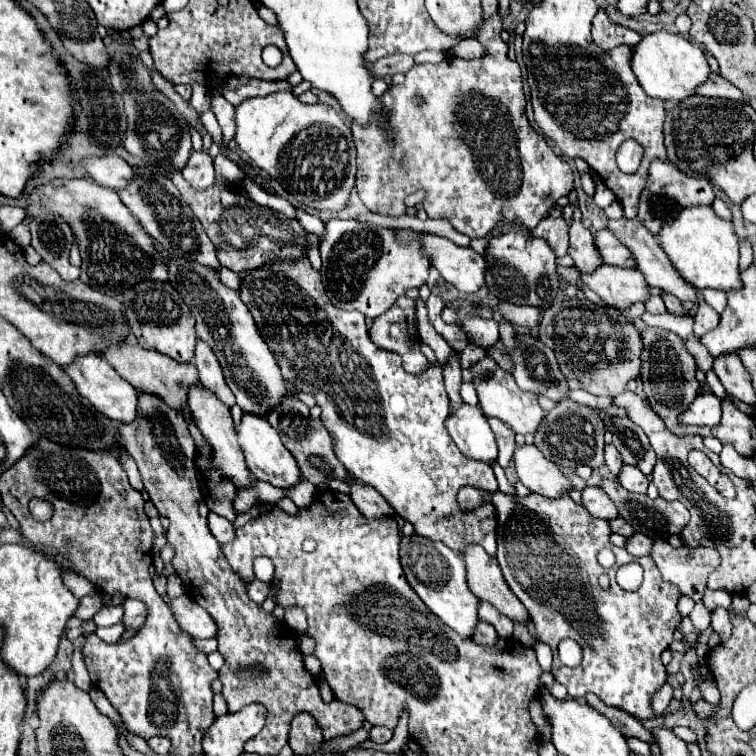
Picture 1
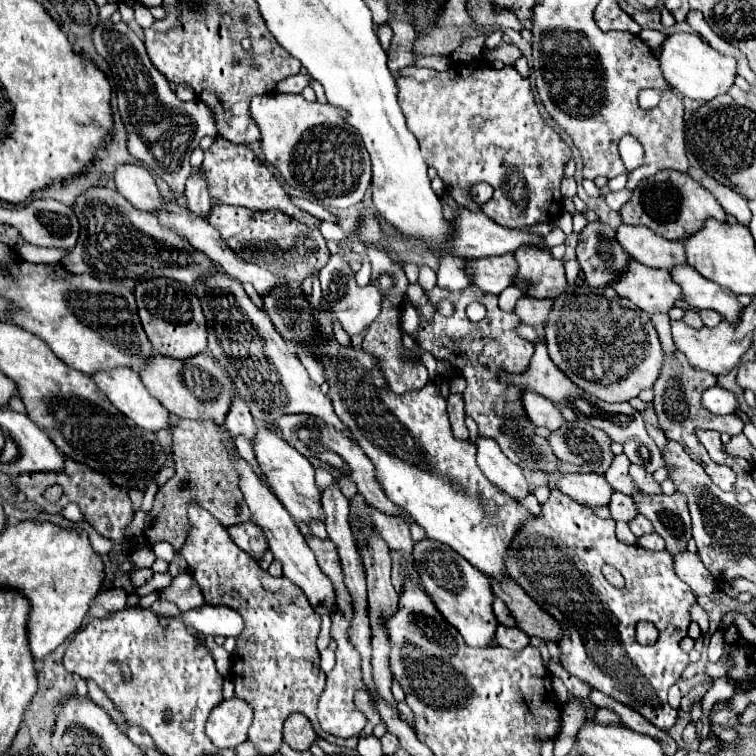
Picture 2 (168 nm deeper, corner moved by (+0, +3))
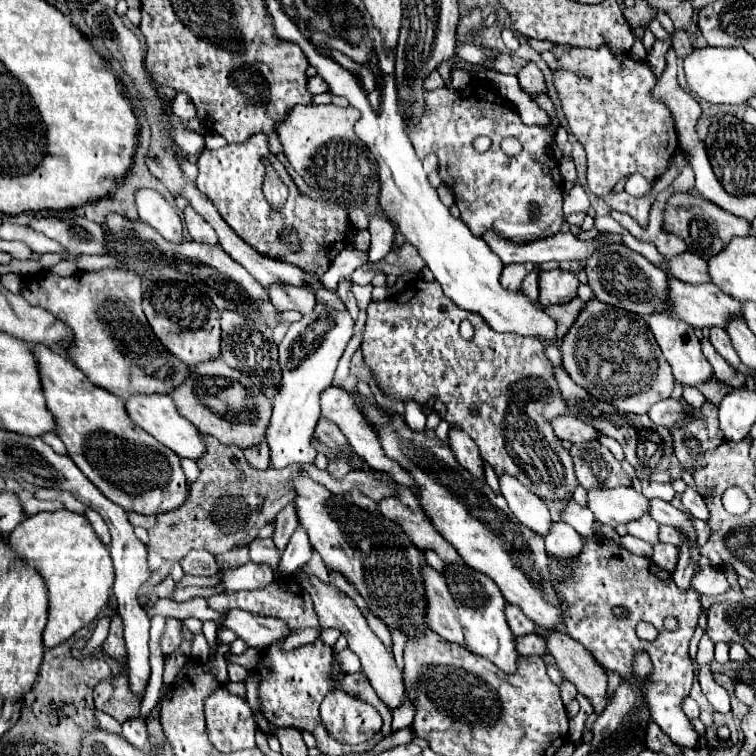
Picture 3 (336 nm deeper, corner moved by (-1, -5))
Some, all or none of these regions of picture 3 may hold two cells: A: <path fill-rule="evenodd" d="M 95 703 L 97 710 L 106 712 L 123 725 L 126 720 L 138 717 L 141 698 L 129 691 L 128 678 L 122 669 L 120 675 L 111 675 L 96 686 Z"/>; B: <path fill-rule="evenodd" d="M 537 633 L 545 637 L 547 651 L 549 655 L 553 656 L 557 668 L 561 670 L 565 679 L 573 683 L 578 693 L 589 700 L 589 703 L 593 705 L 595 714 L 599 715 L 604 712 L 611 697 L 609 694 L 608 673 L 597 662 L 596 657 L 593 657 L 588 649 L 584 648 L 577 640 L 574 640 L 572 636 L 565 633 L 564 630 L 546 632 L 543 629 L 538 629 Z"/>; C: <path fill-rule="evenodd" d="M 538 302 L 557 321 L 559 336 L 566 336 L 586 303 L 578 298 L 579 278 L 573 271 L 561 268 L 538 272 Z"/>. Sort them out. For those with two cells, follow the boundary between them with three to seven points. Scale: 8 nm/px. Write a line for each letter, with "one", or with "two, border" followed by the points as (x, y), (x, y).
A: one
B: one
C: two, border (577, 297), (575, 296), (565, 303), (548, 305), (546, 307)

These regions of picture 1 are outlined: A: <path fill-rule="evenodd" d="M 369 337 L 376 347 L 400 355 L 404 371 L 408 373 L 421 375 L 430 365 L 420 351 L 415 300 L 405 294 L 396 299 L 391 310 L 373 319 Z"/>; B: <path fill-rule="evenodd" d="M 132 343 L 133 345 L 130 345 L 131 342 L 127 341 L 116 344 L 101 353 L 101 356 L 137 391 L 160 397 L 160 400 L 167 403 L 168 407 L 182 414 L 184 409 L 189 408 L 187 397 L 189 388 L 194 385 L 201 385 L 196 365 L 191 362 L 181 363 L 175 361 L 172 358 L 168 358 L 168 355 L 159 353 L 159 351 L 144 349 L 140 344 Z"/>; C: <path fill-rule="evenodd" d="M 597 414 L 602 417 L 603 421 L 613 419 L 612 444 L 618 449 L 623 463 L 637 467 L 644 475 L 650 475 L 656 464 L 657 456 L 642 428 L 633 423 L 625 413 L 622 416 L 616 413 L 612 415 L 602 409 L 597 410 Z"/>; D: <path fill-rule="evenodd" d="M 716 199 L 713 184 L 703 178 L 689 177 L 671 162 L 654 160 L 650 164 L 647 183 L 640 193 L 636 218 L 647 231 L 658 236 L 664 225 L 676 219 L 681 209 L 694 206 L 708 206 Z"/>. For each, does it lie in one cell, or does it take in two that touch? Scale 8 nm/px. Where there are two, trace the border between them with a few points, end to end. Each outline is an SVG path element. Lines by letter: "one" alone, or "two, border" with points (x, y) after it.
A: one
B: one
C: one
D: one

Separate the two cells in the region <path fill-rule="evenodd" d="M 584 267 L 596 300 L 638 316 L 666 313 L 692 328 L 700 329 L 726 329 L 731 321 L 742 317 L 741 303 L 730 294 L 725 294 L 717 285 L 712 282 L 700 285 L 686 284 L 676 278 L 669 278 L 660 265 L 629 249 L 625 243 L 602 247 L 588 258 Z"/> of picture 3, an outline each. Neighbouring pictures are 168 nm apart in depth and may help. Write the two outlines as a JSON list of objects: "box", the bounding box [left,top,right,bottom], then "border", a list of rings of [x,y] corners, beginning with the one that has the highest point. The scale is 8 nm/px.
[{"box":[584,244,669,316],"border":[[[623,244],[602,247],[588,258],[584,271],[589,279],[588,284],[595,293],[596,300],[638,316],[653,313],[669,313],[669,280],[666,272],[648,258],[638,254]]]},{"box":[667,278,742,329],"border":[[[676,278],[669,280],[670,311],[667,313],[672,318],[681,320],[692,328],[719,327],[726,329],[734,319],[742,317],[742,306],[730,294],[725,294],[721,288],[712,282],[700,285],[686,284]]]}]

